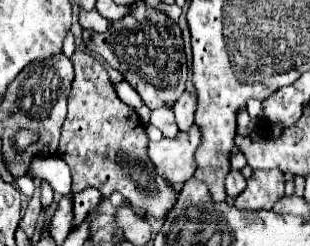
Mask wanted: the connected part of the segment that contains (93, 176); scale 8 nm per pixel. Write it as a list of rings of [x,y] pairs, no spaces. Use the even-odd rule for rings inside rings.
[[[76,50],[72,62],[76,78],[68,94],[68,116],[58,146],[58,156],[68,162],[72,172],[72,192],[94,186],[102,196],[110,196],[110,192],[116,190],[132,206],[142,208],[154,220],[164,222],[178,200],[178,192],[168,180],[154,174],[154,166],[148,160],[148,136],[144,124],[130,106],[122,104],[114,94],[106,94],[106,90],[114,88],[106,70],[94,56]]]

